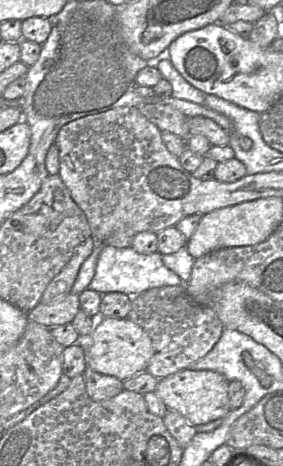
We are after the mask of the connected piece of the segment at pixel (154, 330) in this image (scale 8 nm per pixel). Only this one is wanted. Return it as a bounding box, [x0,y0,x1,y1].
[127,284,224,379]

